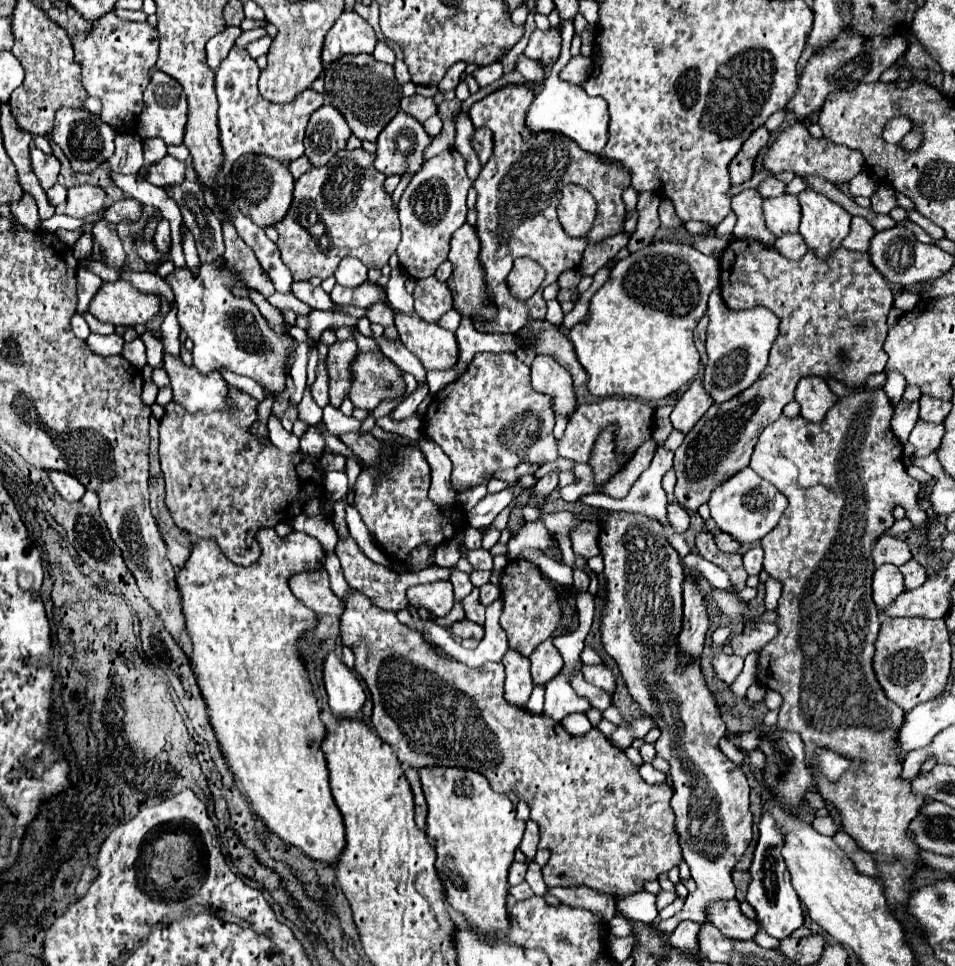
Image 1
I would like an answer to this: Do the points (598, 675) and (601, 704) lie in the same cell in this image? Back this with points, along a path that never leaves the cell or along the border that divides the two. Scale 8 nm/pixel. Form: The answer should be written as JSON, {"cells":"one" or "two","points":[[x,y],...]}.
{"cells":"two","points":[[581,671],[584,675],[584,680],[588,684],[603,688],[606,692],[609,692],[609,695],[613,695]]}

